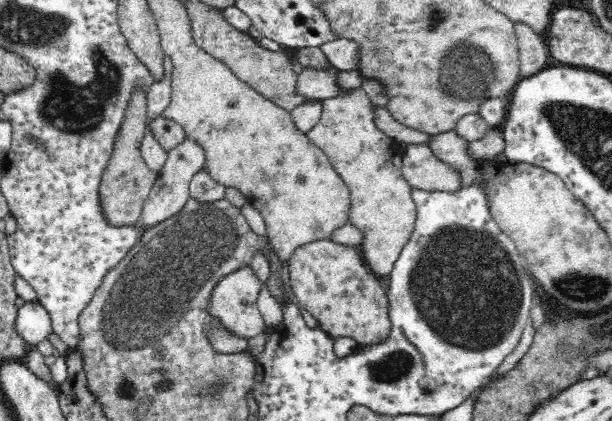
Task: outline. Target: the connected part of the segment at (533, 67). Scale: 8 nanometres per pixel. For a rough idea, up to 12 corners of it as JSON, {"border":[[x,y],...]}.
{"border":[[519,24],[516,39],[520,74],[547,68],[547,47],[540,33]]}

